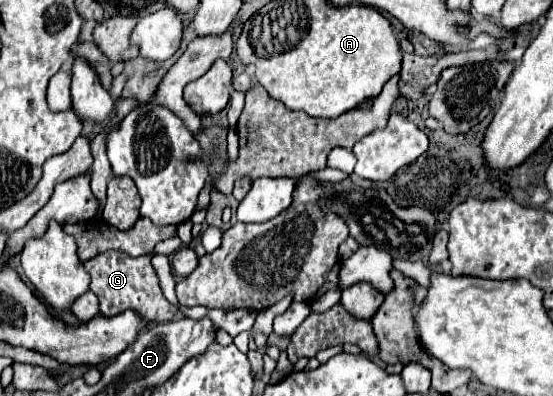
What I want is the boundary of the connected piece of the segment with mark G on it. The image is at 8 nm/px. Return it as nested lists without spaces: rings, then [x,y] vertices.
[[[106,251],[98,255],[96,259],[90,259],[84,263],[86,271],[92,275],[90,289],[100,299],[102,315],[110,317],[126,309],[132,309],[150,323],[164,323],[164,321],[170,321],[178,313],[178,309],[170,301],[166,301],[166,297],[162,295],[162,289],[158,285],[158,277],[150,265],[150,259],[152,255],[130,257],[124,251]]]

